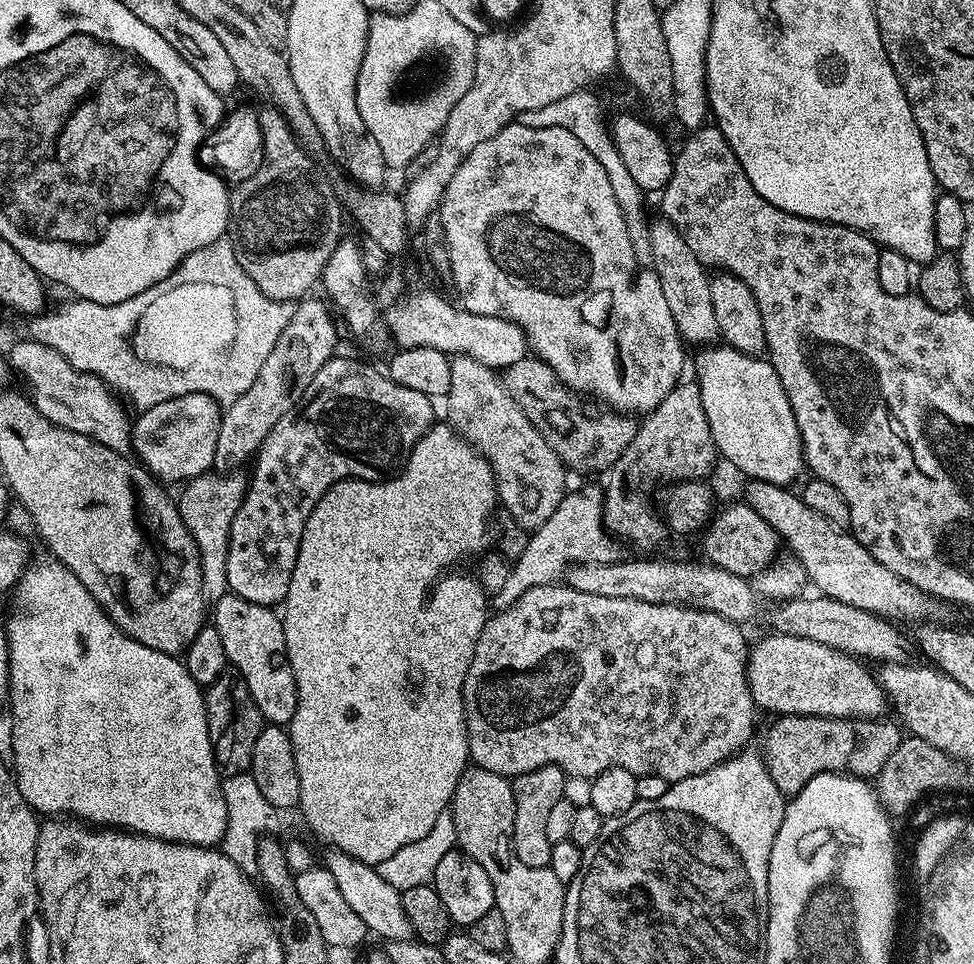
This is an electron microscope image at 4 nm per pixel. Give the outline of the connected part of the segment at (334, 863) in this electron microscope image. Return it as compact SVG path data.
M333 848L326 851L328 852L322 860L324 867L334 875L334 882L338 884L342 898L358 914L358 918L362 919L369 933L374 936L376 934L387 943L411 939L414 933L410 926L410 920L406 916L406 910L402 907L400 892L382 878L379 869L360 859L354 859L352 855L345 852Z

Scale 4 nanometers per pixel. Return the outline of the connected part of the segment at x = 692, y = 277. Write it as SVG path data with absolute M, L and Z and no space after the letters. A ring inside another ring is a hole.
M653 219L650 239L651 249L654 250L653 269L662 282L662 294L666 294L670 314L674 314L674 322L678 326L681 337L689 345L711 345L719 337L720 331L718 322L714 319L714 301L710 298L709 269L697 258L694 250L686 246L686 238L682 238L682 234L669 220Z

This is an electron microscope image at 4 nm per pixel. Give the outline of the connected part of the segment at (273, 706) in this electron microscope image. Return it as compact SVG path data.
M231 594L215 601L214 608L214 626L222 637L222 646L226 646L229 665L246 682L250 698L254 698L265 721L272 726L288 725L298 706L298 690L290 670L290 658L286 654L283 619L277 613L275 616L272 608L263 608L261 604L246 602L246 598Z

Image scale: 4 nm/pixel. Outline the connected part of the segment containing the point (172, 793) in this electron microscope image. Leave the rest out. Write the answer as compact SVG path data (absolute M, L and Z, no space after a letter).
M54 558L47 559L42 561L41 564L33 563L24 572L23 576L20 577L19 583L14 589L16 613L9 618L8 626L6 626L6 633L8 635L8 698L10 709L12 708L10 719L12 722L12 741L14 742L11 767L14 769L16 785L22 794L22 798L26 798L26 802L32 808L33 812L37 814L43 814L45 812L43 815L48 818L60 818L67 814L69 817L75 818L77 821L83 822L88 826L99 826L104 830L137 832L140 836L151 836L153 840L168 840L171 844L196 844L200 848L210 848L219 845L227 828L226 802L222 796L222 786L220 784L222 777L212 757L212 743L210 742L210 734L208 733L208 719L206 718L206 706L204 705L202 686L198 682L194 682L194 678L190 678L183 659L171 656L165 652L159 652L158 650L150 650L150 646L142 646L142 642L130 638L104 613L103 606L93 598L90 590L86 590L86 586L82 586L82 582L78 582L78 578L70 569L64 564L60 564Z

